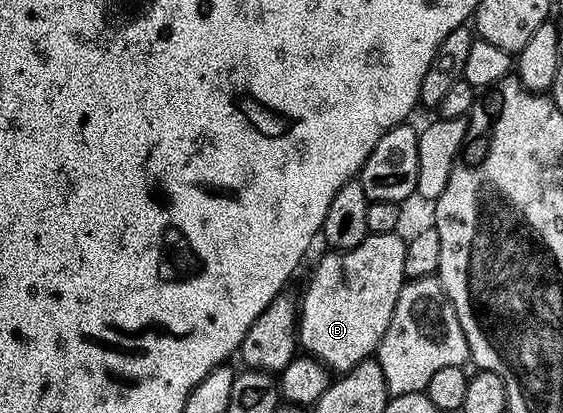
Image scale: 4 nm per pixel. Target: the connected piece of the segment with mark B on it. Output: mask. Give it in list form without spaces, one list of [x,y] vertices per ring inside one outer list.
[[[398,231],[389,234],[367,235],[361,246],[350,248],[348,252],[328,251],[315,264],[311,277],[307,280],[307,289],[303,300],[298,301],[299,326],[297,344],[306,355],[327,365],[332,373],[342,374],[363,360],[370,360],[376,355],[375,347],[383,340],[383,335],[392,331],[393,310],[397,298],[405,283],[405,250],[407,240],[399,237]]]

